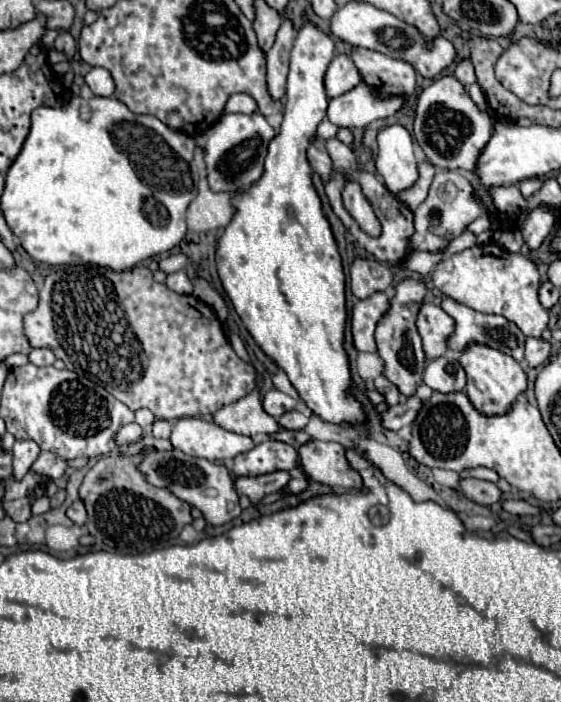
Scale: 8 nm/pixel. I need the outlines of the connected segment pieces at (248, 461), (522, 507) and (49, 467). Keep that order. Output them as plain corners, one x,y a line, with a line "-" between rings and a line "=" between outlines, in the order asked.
268,439
258,443
254,449
240,453
232,461
232,473
236,477
256,477
272,471
290,471
298,463
294,447
=
506,500
502,503
502,507
506,512
519,516
535,515
540,512
538,507
524,500
=
42,451
42,453
38,455
38,459
34,461
32,469
34,469
34,473
38,473
40,477
46,477
46,479
56,481
58,477
64,475
64,471
66,471
66,461
64,461
62,457
58,457
56,453
46,453
46,451

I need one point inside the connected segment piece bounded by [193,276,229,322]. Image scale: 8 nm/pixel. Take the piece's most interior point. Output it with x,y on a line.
203,290

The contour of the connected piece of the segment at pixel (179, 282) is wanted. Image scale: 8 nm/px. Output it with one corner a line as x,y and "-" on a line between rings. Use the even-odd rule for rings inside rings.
176,271
176,273
170,273
168,279
166,279
166,287
176,291
176,293
186,293
190,295
192,293
192,281
188,277
186,271

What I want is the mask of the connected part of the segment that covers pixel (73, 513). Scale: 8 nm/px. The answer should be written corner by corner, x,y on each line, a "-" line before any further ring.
81,500
75,501
66,511
67,517
76,523
76,525
84,525
87,521
87,511

